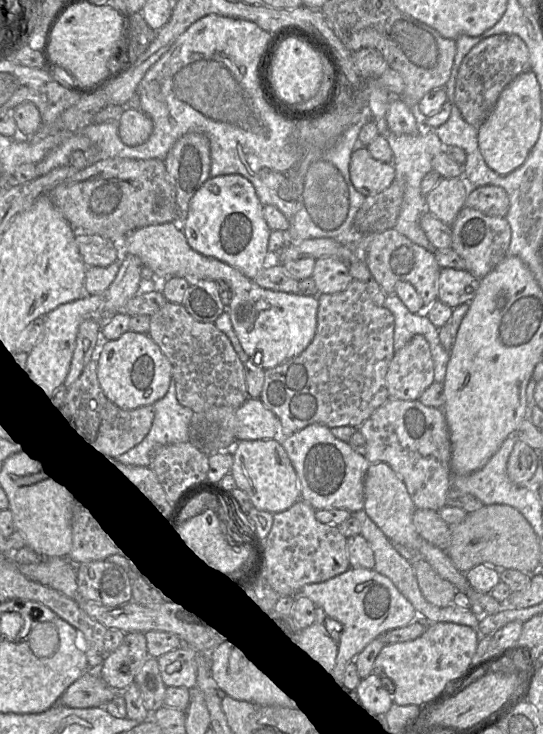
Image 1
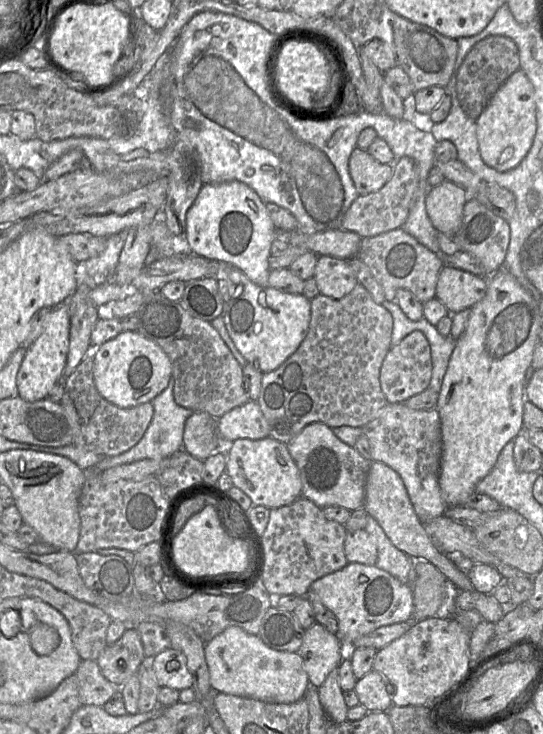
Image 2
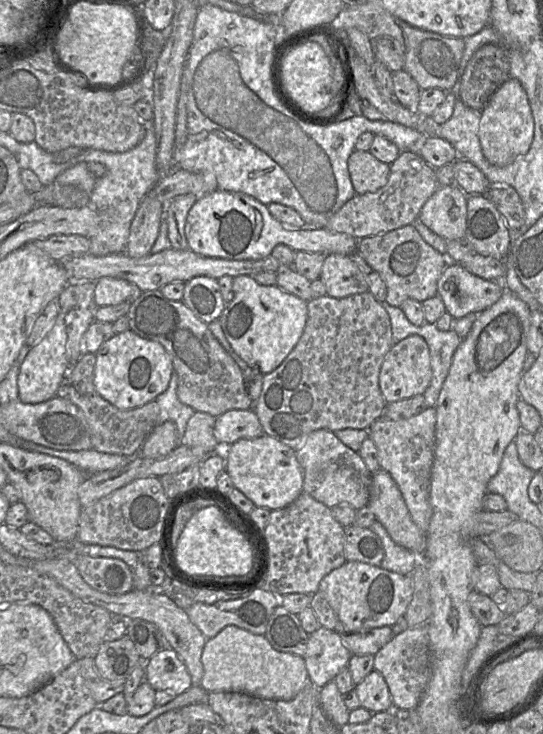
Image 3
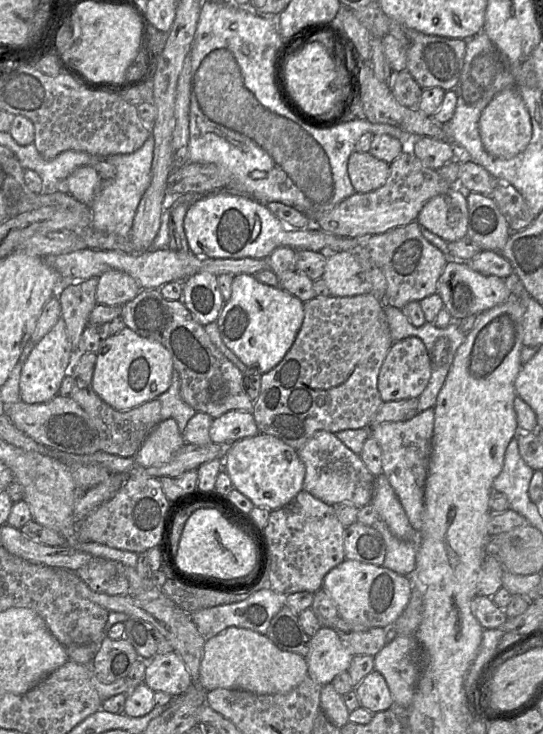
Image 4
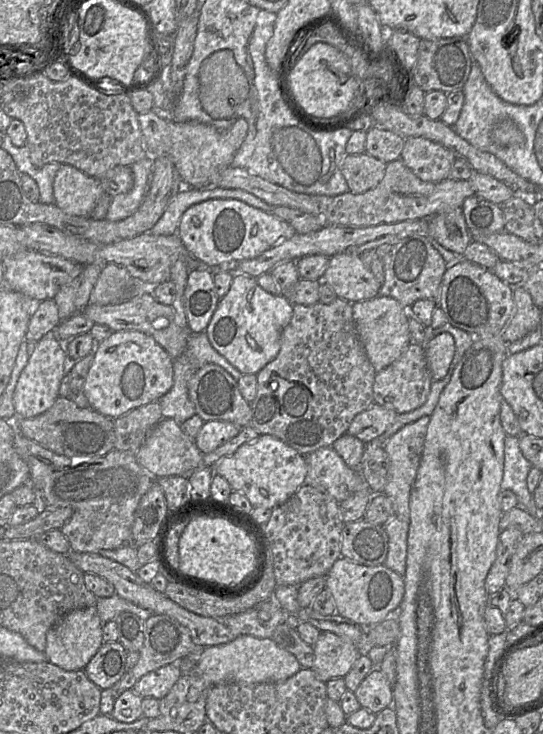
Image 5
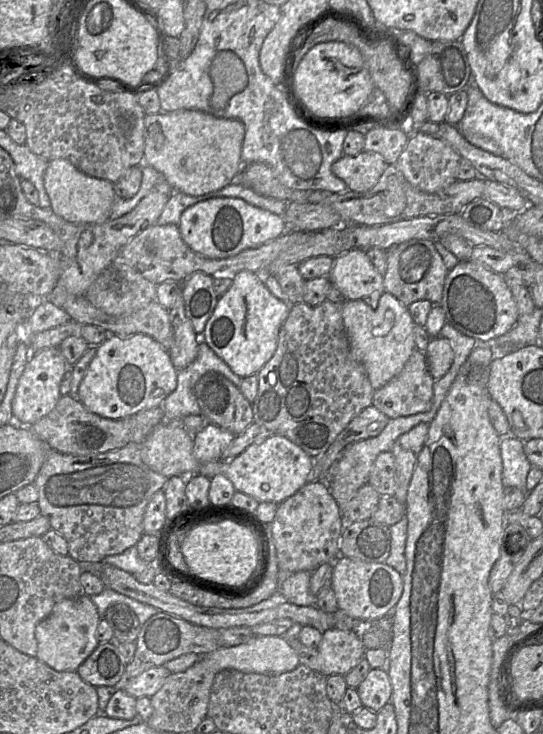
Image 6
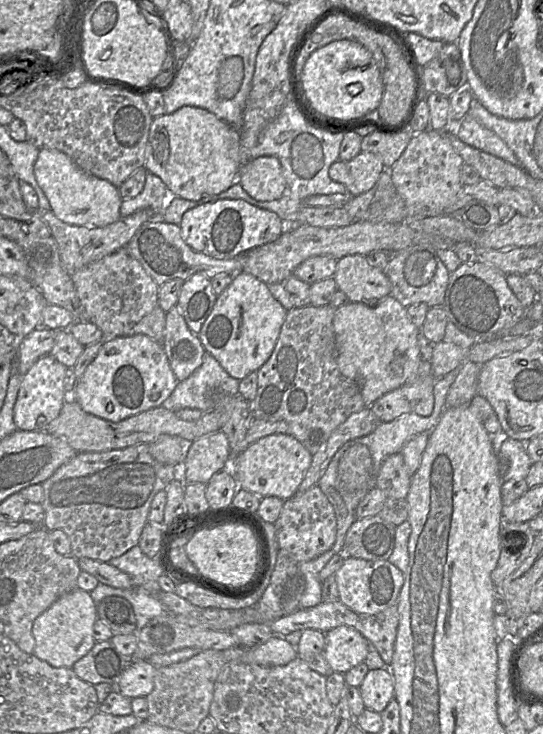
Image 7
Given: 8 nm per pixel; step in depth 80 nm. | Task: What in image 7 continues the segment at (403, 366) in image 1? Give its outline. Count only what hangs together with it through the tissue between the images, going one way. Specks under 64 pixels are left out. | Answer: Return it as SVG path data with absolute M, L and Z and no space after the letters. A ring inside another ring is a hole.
M421 360L412 380L392 390L372 403L370 409L381 422L390 422L406 413L431 415L434 407L434 384L430 361Z

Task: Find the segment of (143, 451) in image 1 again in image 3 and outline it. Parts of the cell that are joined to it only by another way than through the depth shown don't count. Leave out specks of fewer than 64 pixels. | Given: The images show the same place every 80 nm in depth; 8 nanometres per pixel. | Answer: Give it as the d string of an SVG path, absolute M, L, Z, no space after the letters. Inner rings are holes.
M173 369L167 389L155 398L155 401L159 405L159 415L156 419L156 425L168 420L173 421L177 428L178 439L182 443L187 422L195 413L195 410L178 399L177 384L178 376Z

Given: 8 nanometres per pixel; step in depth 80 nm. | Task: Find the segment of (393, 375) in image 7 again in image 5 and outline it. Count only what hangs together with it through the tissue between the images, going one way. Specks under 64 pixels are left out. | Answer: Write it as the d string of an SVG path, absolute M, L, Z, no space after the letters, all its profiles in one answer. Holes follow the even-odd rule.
M379 294L373 298L355 302L353 317L360 341L376 373L398 359L412 342L409 309L390 296Z

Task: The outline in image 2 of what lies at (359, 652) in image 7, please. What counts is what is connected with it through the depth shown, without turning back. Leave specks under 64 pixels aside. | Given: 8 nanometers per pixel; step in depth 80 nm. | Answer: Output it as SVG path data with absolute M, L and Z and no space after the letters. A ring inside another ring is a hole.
M319 623L304 632L298 655L309 678L309 686L319 688L331 671L338 668L345 657L344 644L337 634L330 633Z

